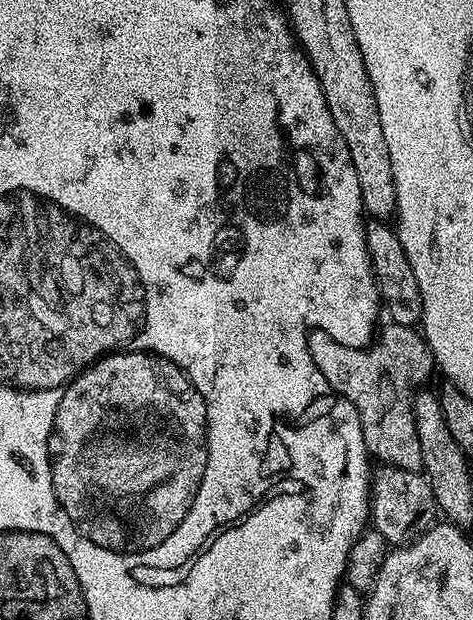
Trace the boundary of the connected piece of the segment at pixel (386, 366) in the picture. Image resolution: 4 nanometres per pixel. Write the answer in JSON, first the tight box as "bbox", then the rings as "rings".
{"bbox":[307,323,435,472],"rings":[[[386,323],[376,333],[375,339],[368,346],[357,347],[351,344],[340,344],[335,342],[325,332],[310,331],[307,339],[309,342],[309,353],[311,362],[317,367],[317,373],[321,375],[322,381],[336,395],[344,396],[347,402],[357,412],[359,426],[363,430],[363,442],[367,446],[370,457],[381,459],[380,463],[385,466],[392,465],[395,468],[421,472],[421,451],[419,450],[419,434],[415,434],[415,422],[409,411],[411,400],[408,395],[401,396],[397,388],[405,388],[408,384],[421,386],[432,372],[435,372],[435,361],[429,345],[425,343],[425,337],[416,327],[408,328],[402,324]]]}

